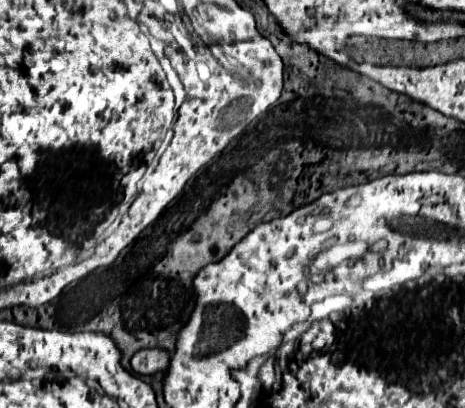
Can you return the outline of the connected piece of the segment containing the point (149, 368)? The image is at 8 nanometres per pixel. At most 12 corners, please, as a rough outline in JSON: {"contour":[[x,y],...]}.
{"contour":[[138,350],[130,366],[136,374],[156,374],[168,368],[170,352]]}

